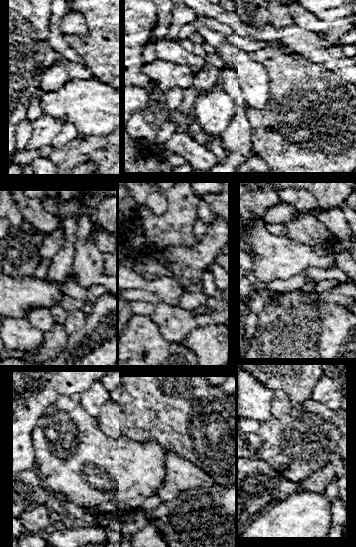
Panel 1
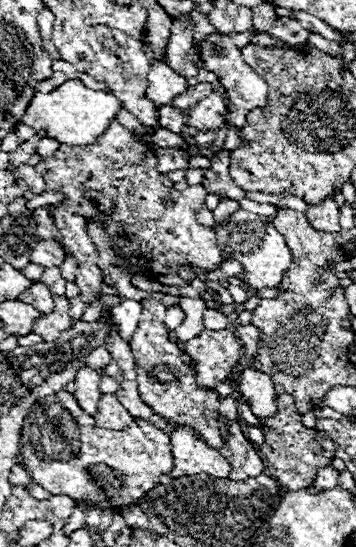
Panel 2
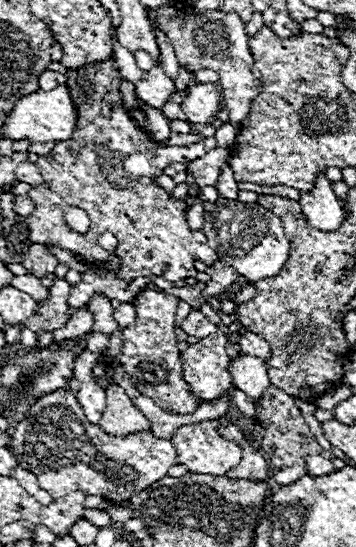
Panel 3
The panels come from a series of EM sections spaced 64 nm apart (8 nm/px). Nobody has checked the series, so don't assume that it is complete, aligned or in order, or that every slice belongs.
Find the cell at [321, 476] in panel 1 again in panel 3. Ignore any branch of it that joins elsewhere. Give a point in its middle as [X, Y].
[317, 467]

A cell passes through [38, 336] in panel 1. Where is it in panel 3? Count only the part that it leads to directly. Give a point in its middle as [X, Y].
[15, 307]

